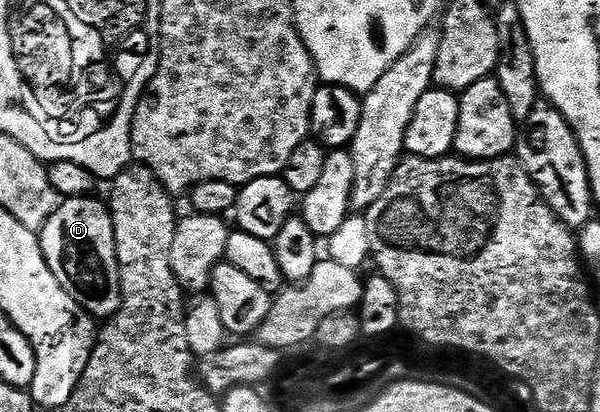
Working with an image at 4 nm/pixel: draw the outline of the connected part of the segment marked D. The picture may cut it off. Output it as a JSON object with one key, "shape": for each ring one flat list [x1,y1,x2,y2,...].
{"shape":[[91,195,64,198,51,214,51,220,38,232,43,251,53,277,70,295,78,297,88,315,103,321,119,311,123,302,123,282,119,276,119,258,115,248,115,226,106,202]]}

